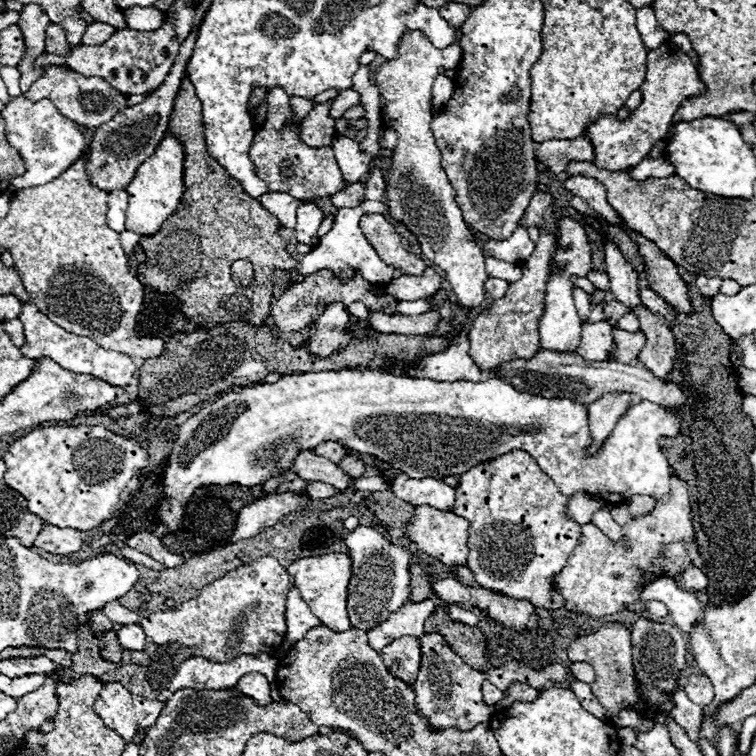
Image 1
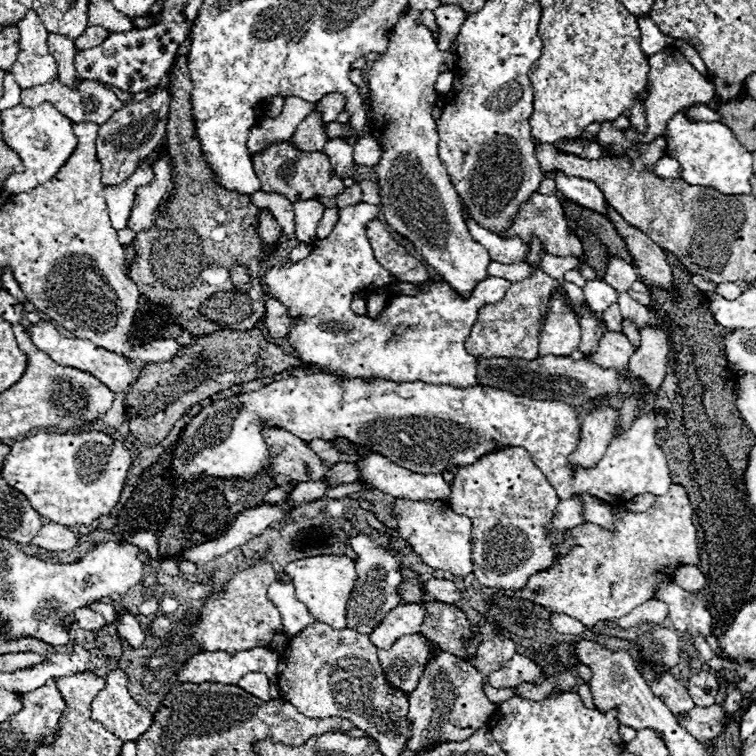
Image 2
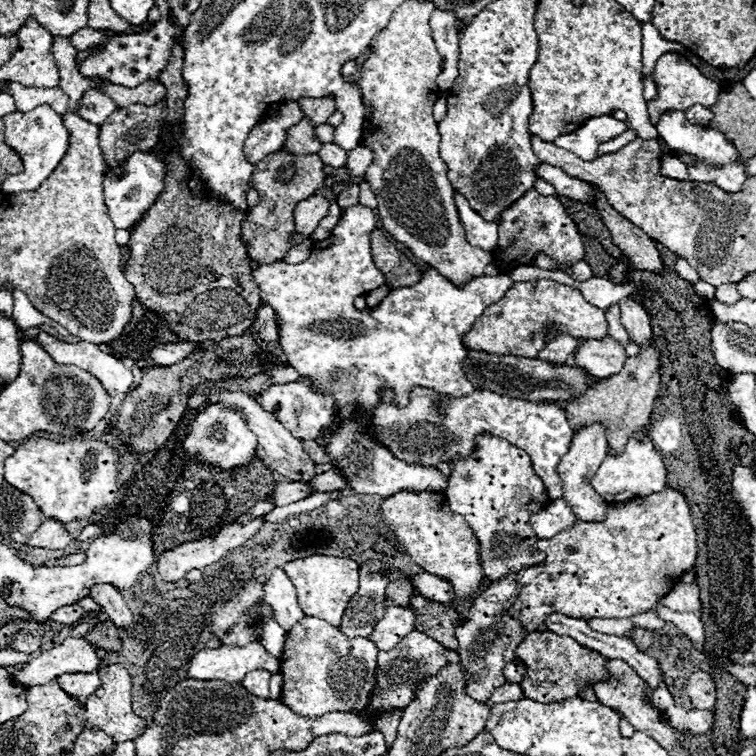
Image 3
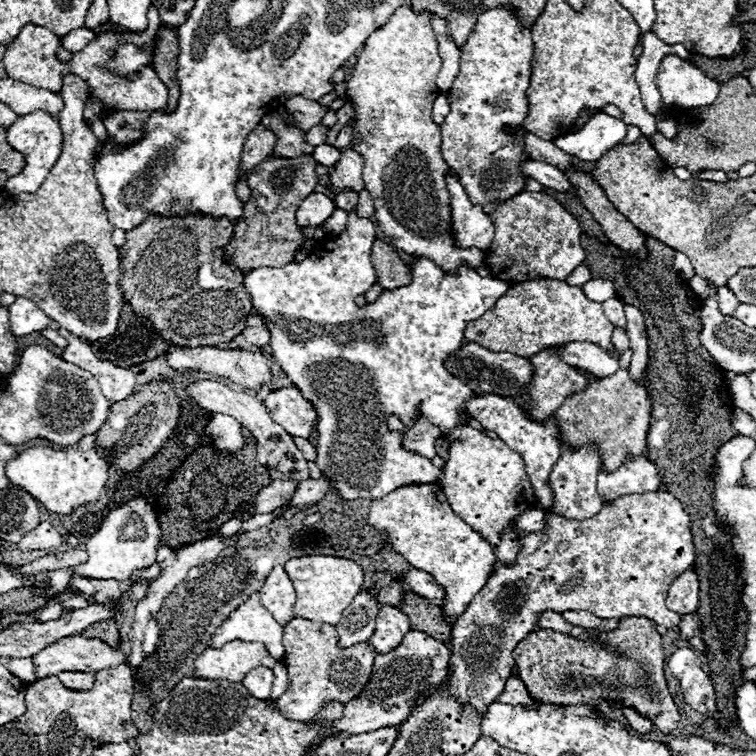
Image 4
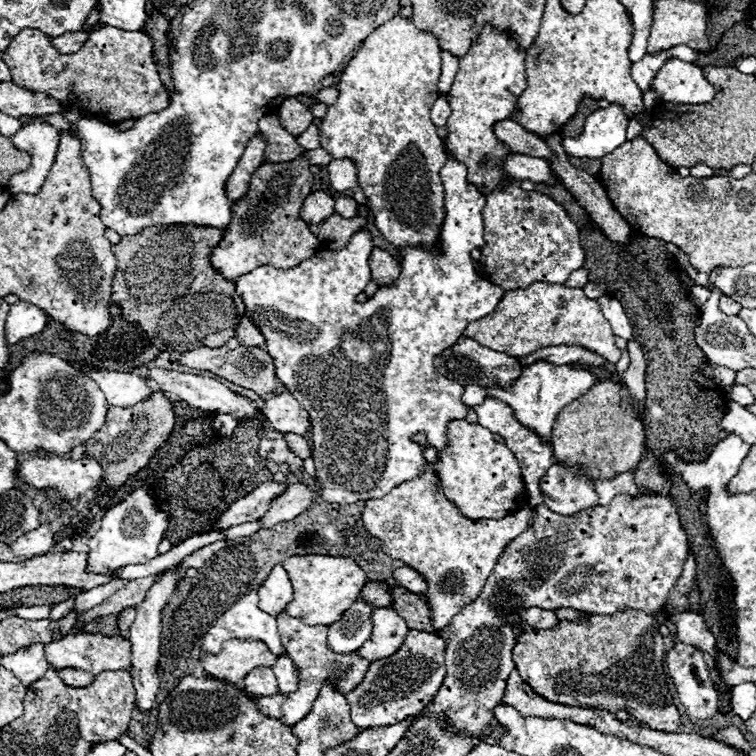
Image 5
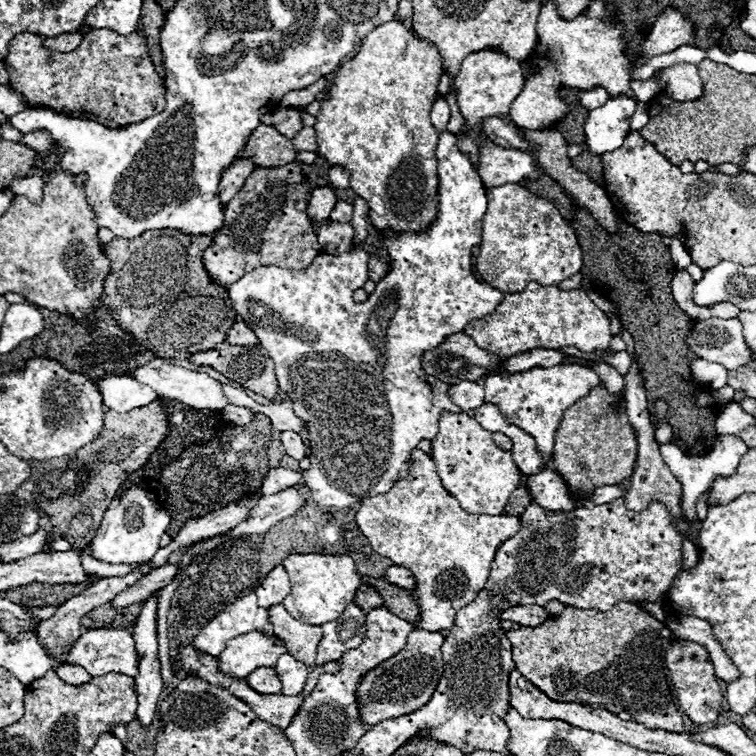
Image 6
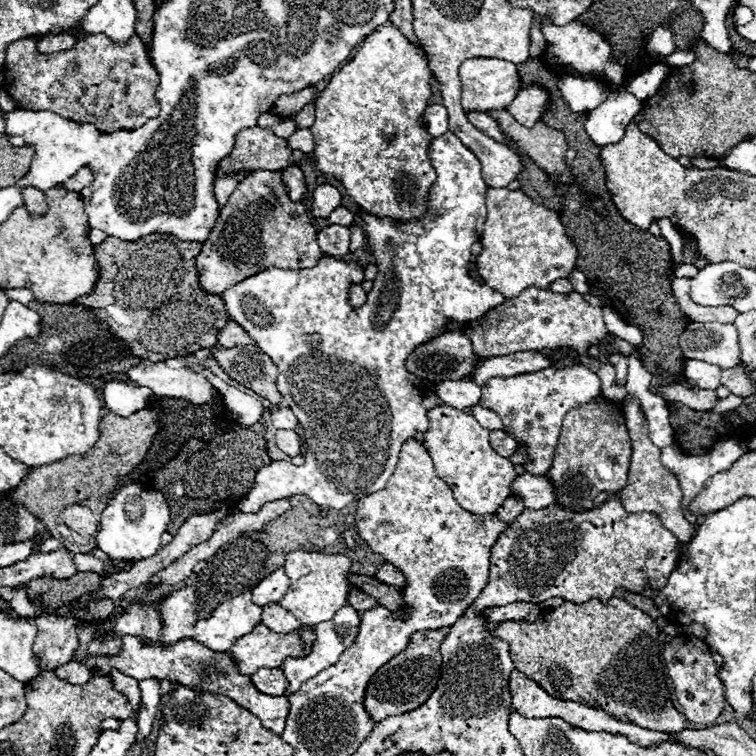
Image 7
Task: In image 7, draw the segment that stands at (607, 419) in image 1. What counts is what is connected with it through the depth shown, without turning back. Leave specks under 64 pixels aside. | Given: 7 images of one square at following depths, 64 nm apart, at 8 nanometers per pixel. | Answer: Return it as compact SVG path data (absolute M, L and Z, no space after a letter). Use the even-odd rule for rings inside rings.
M518 474L510 486L510 494L524 500L526 508L546 508L556 502L554 488L546 476L534 478L532 474Z

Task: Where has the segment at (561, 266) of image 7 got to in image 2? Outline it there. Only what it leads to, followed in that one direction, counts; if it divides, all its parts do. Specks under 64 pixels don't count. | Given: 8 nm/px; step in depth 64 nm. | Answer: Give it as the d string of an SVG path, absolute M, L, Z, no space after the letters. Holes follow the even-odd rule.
M534 192L520 208L518 212L518 218L510 224L510 228L502 234L502 238L522 238L524 244L530 244L532 238L538 238L540 244L546 248L546 252L554 254L554 256L582 256L582 244L578 240L578 236L574 232L570 232L568 228L568 222L564 218L564 208L562 204L558 202L558 198L554 194L538 194Z

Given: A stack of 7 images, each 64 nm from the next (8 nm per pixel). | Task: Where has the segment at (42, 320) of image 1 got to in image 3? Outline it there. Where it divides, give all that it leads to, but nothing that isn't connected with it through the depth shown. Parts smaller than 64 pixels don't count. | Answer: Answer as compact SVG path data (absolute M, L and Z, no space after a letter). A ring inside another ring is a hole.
M46 332L38 334L38 342L42 348L48 348L50 356L54 356L58 364L74 364L96 376L110 396L124 398L134 388L134 376L130 368L126 368L118 358L102 352L96 344L84 340L74 344L58 342Z

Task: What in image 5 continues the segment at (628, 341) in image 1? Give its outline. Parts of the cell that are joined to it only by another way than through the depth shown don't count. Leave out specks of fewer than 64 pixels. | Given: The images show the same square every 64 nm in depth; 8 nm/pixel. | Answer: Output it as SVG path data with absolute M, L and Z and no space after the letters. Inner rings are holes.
M548 346L548 348L540 348L538 352L532 352L528 356L518 358L518 362L522 366L530 366L534 360L546 360L550 364L570 364L570 362L582 362L582 364L590 364L594 368L602 368L604 366L604 358L588 352L584 348L578 346Z

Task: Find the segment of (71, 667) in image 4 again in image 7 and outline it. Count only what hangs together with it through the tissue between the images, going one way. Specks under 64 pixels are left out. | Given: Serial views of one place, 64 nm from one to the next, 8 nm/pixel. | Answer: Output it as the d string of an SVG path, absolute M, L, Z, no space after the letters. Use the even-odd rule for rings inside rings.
M124 636L124 646L120 656L114 658L90 658L86 662L86 668L92 672L92 676L104 676L106 672L110 672L110 668L118 668L122 674L132 676L136 680L148 680L148 678L156 678L158 682L162 682L164 678L174 682L174 684L182 684L188 688L202 688L204 692L212 692L212 694L224 694L230 700L234 700L236 704L240 704L242 708L246 708L248 712L252 712L254 716L260 718L262 726L274 734L282 734L284 724L286 724L286 716L288 716L288 698L285 696L274 697L256 692L254 684L250 684L250 676L240 674L238 666L232 658L232 654L226 652L214 652L208 646L192 640L192 638L182 638L176 644L170 646L156 646L156 644L148 644L142 642L134 636Z

